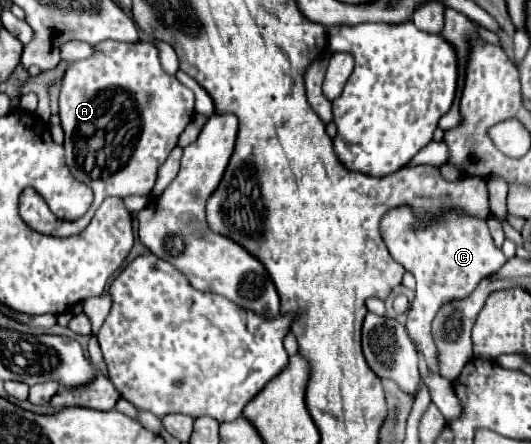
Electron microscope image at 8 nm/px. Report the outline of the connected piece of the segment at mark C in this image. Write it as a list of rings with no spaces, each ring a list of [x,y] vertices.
[[[395,207],[383,215],[381,235],[391,257],[417,279],[417,297],[409,309],[407,331],[417,347],[425,353],[429,369],[437,373],[437,349],[431,337],[433,317],[445,303],[471,295],[483,277],[497,273],[505,265],[507,257],[495,247],[485,219],[467,217],[463,211],[451,209],[423,229],[417,229],[415,225],[417,217],[411,207]]]

